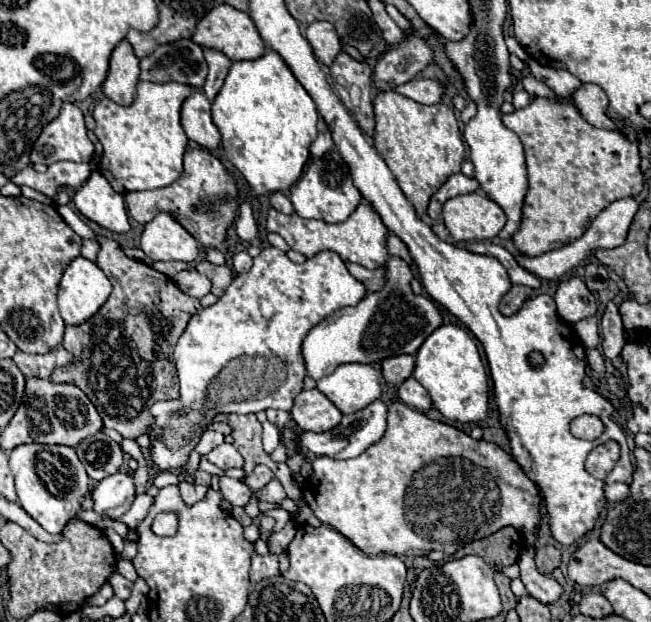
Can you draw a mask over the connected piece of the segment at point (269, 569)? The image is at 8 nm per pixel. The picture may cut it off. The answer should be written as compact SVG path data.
M253 553L251 559L250 581L254 584L259 581L279 574L279 559L273 553L268 553L265 556L260 556Z

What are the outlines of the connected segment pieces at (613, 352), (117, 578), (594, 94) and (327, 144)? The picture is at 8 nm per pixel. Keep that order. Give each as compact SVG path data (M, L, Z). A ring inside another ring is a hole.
M613 301L607 303L607 309L601 317L601 329L603 329L603 343L601 343L603 355L615 359L625 345L625 337L623 337L623 321L619 315L619 307Z
M113 573L111 579L109 579L109 583L113 585L113 591L115 591L117 597L121 597L123 601L129 599L129 595L131 595L131 587L133 587L131 581L127 581L125 577L121 577L119 573Z
M583 83L579 89L573 91L571 103L579 109L579 113L595 127L605 127L605 129L617 129L617 125L609 119L606 109L609 100L606 93L603 93L597 85L593 83Z
M319 117L317 129L319 129L319 137L317 137L317 139L313 141L313 145L311 145L311 155L313 155L313 157L321 157L321 155L325 155L325 153L333 147L331 131L329 131L329 127L327 127L325 119L321 119L321 117Z

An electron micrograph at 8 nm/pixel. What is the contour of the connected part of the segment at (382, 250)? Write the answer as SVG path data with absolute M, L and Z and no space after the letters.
M361 203L347 221L335 223L335 225L325 223L325 221L317 221L317 219L303 219L297 213L285 215L285 213L279 213L275 209L269 209L267 229L281 235L293 251L299 251L305 257L313 257L315 253L319 253L323 249L329 249L329 251L339 253L343 261L359 263L367 269L377 269L377 267L385 265L391 257L389 251L387 251L389 229L385 227L381 217L377 215L377 211L369 203Z

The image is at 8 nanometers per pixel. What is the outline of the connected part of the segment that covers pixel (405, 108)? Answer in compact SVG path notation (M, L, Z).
M395 91L379 93L373 101L375 107L375 135L373 135L373 147L375 151L385 159L391 173L395 175L401 191L405 197L413 203L419 217L425 217L427 205L433 193L447 181L449 175L461 171L461 163L465 159L465 145L461 143L461 131L457 125L457 119L451 109L445 109L445 105L421 105L413 99L407 99Z

